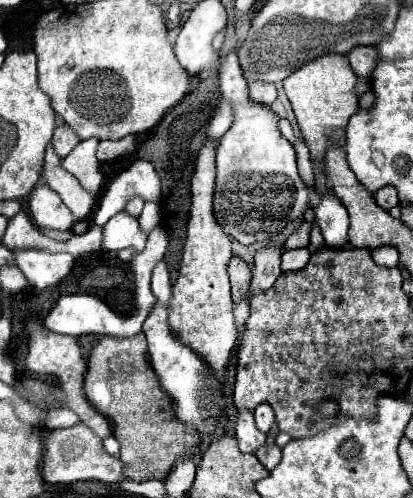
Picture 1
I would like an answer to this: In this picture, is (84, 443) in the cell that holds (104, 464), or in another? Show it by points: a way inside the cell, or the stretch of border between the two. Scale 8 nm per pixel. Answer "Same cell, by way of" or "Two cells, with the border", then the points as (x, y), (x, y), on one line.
Same cell, by way of (92, 454)

